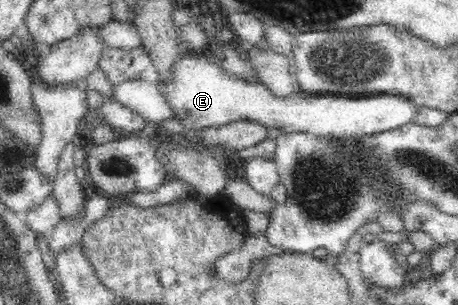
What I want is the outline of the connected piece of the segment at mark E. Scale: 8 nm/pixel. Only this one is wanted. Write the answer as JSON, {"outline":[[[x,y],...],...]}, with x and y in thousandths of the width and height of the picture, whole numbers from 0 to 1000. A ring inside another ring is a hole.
{"outline":[[[397,180],[378,210],[378,249],[369,275],[347,279],[352,308],[371,338],[378,377],[391,390],[408,426],[421,443],[437,420],[472,416],[520,393],[548,393],[581,413],[583,420],[611,420],[616,433],[648,436],[675,433],[690,449],[782,452],[845,433],[884,407],[906,397],[915,354],[897,331],[876,321],[876,315],[810,315],[810,321],[753,321],[749,311],[731,308],[668,308],[642,302],[627,321],[605,321],[574,269],[539,269],[509,256],[485,233],[452,184],[424,190]]]}

